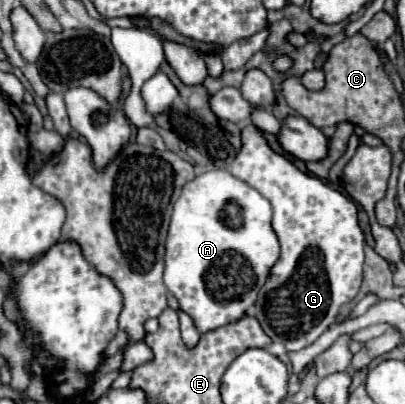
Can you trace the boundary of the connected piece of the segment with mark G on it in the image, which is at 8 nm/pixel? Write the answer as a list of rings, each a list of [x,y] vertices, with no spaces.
[[[252,123],[242,129],[242,149],[230,173],[272,203],[272,229],[280,241],[280,259],[260,289],[254,317],[274,343],[282,343],[286,351],[300,351],[334,325],[340,307],[360,291],[366,241],[358,225],[356,203],[278,155]]]

